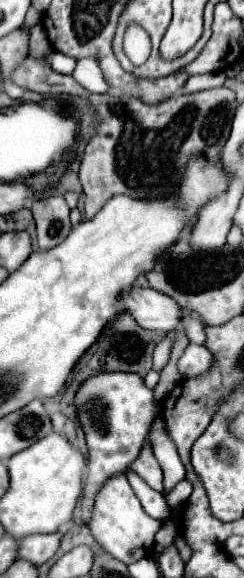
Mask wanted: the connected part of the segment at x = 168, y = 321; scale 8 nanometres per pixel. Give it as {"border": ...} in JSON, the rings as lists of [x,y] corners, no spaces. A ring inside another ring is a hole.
{"border":[[[132,287],[120,301],[140,327],[152,331],[174,331],[184,313],[178,303],[168,299],[168,295],[160,295],[160,291],[152,291],[150,287]]]}

